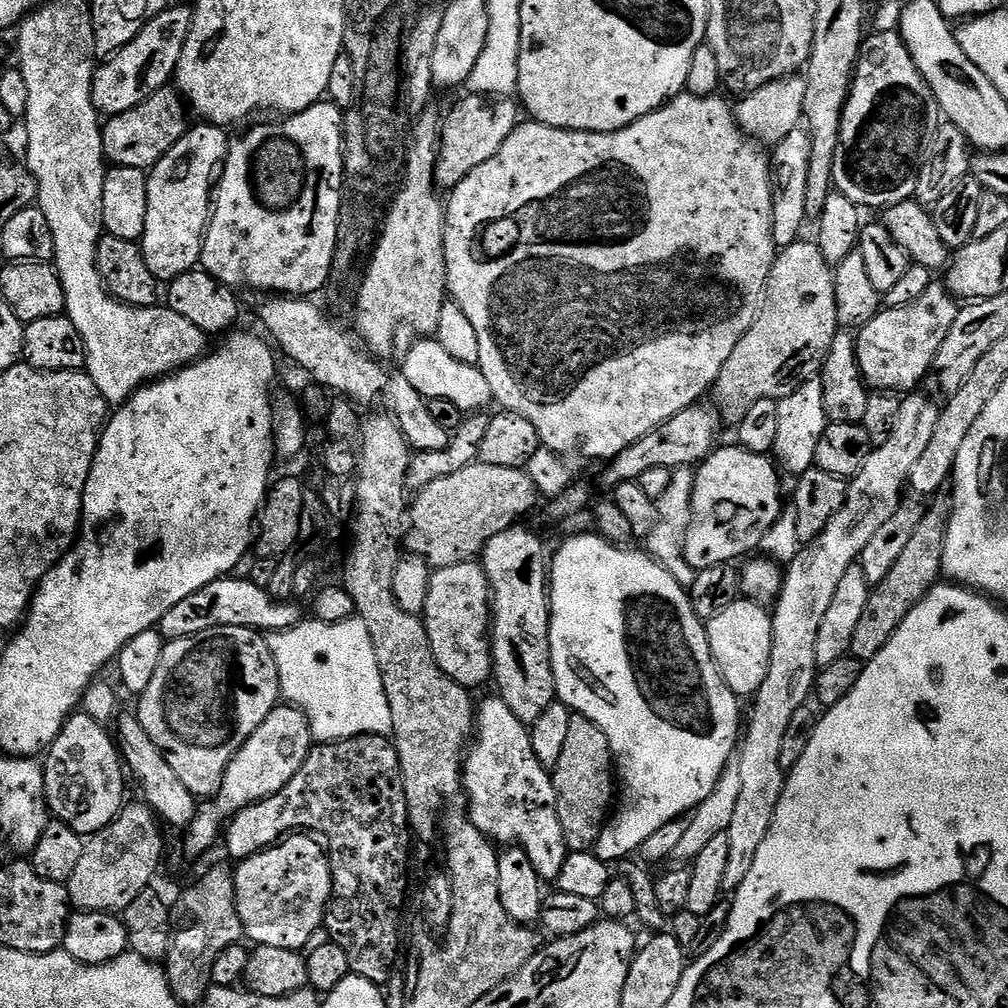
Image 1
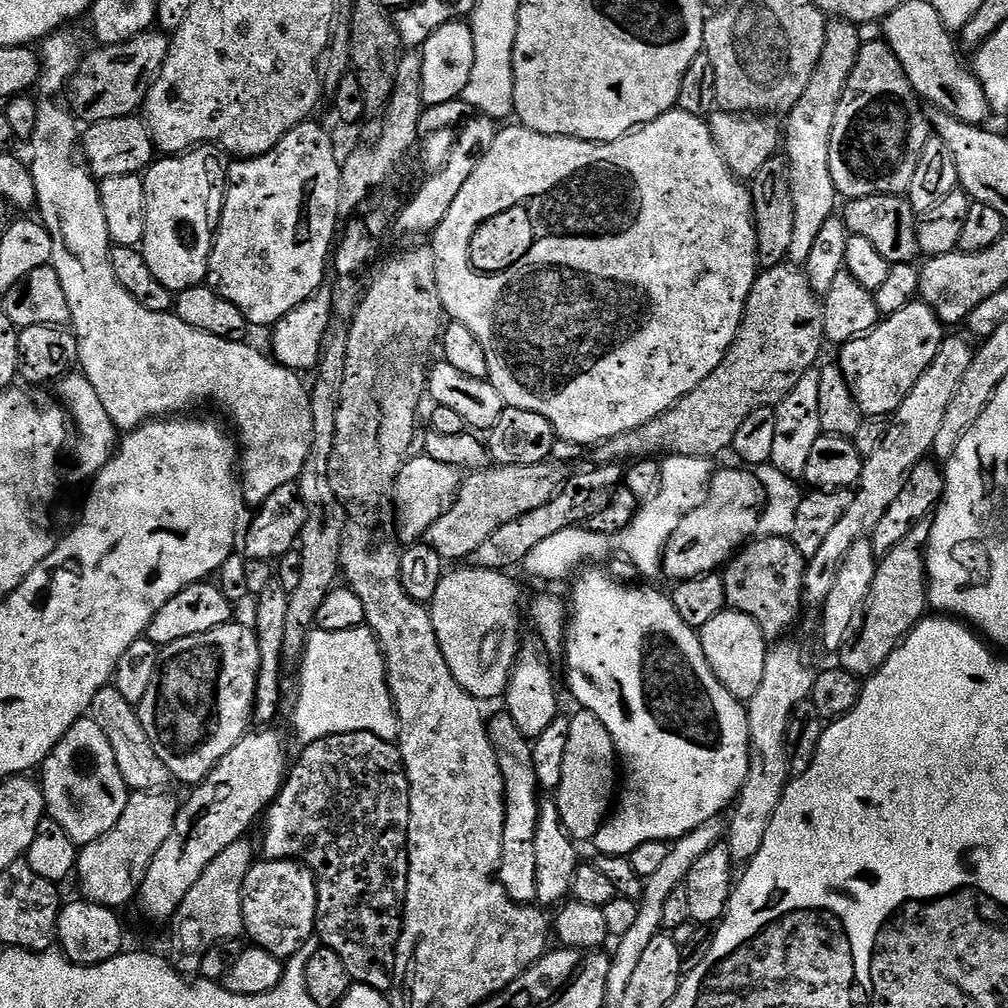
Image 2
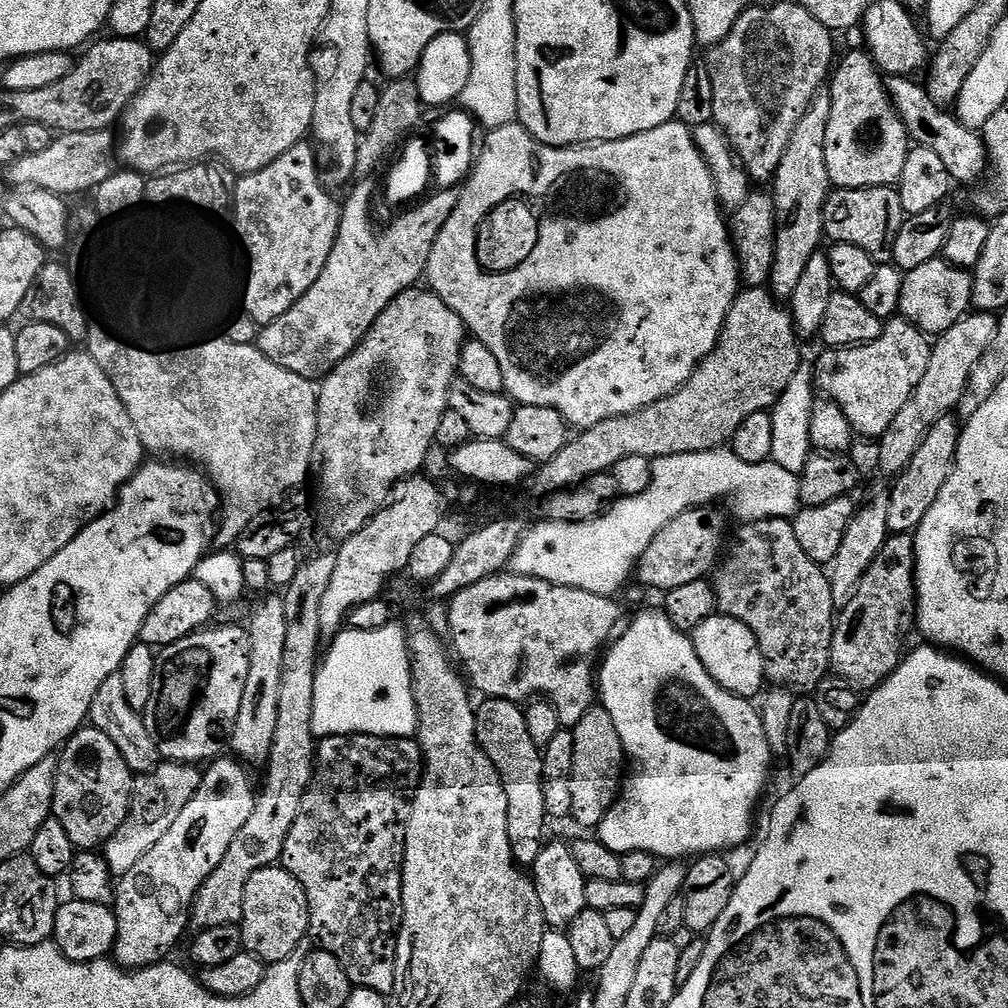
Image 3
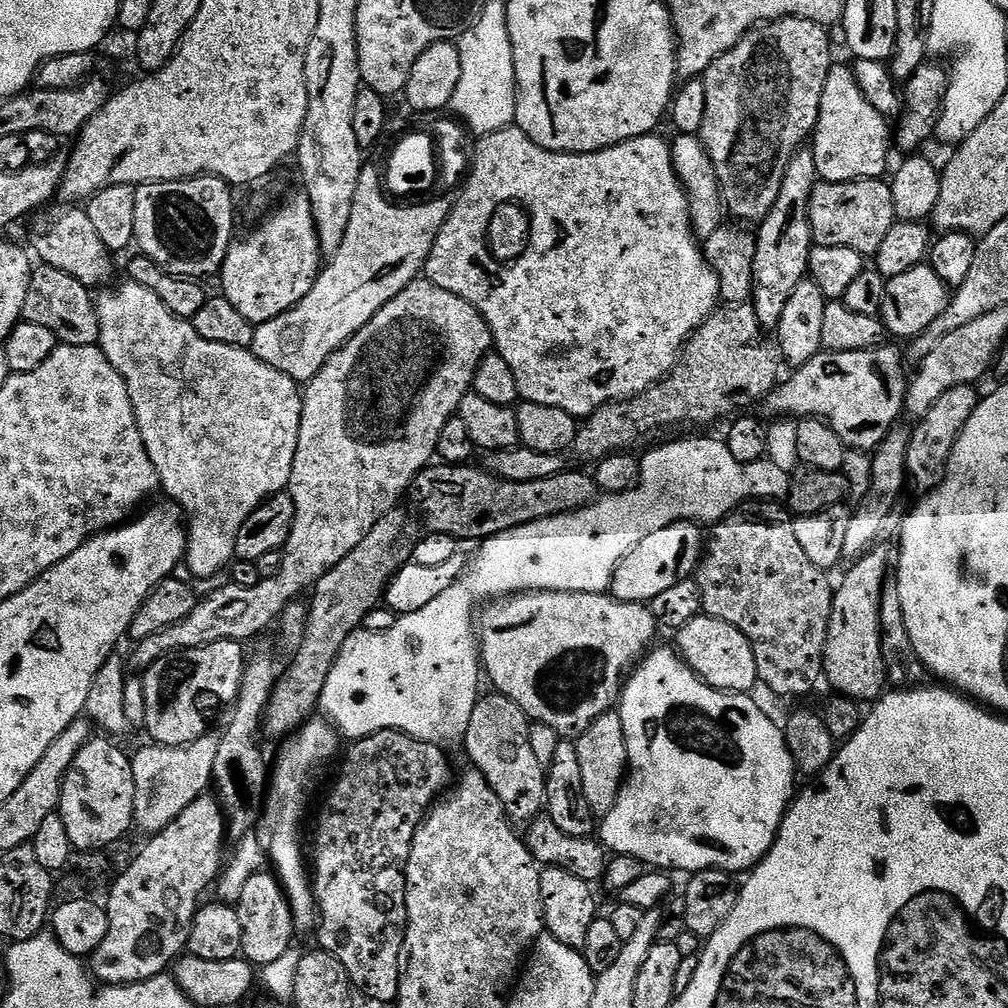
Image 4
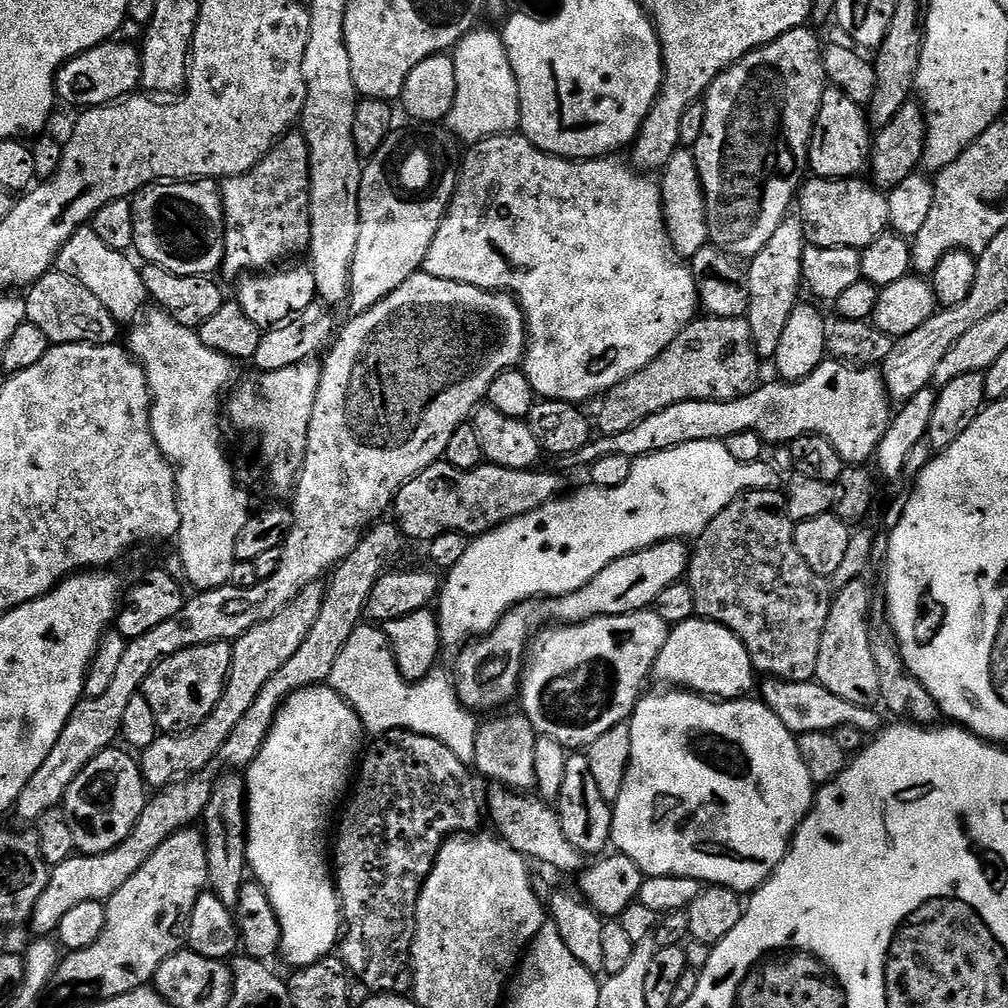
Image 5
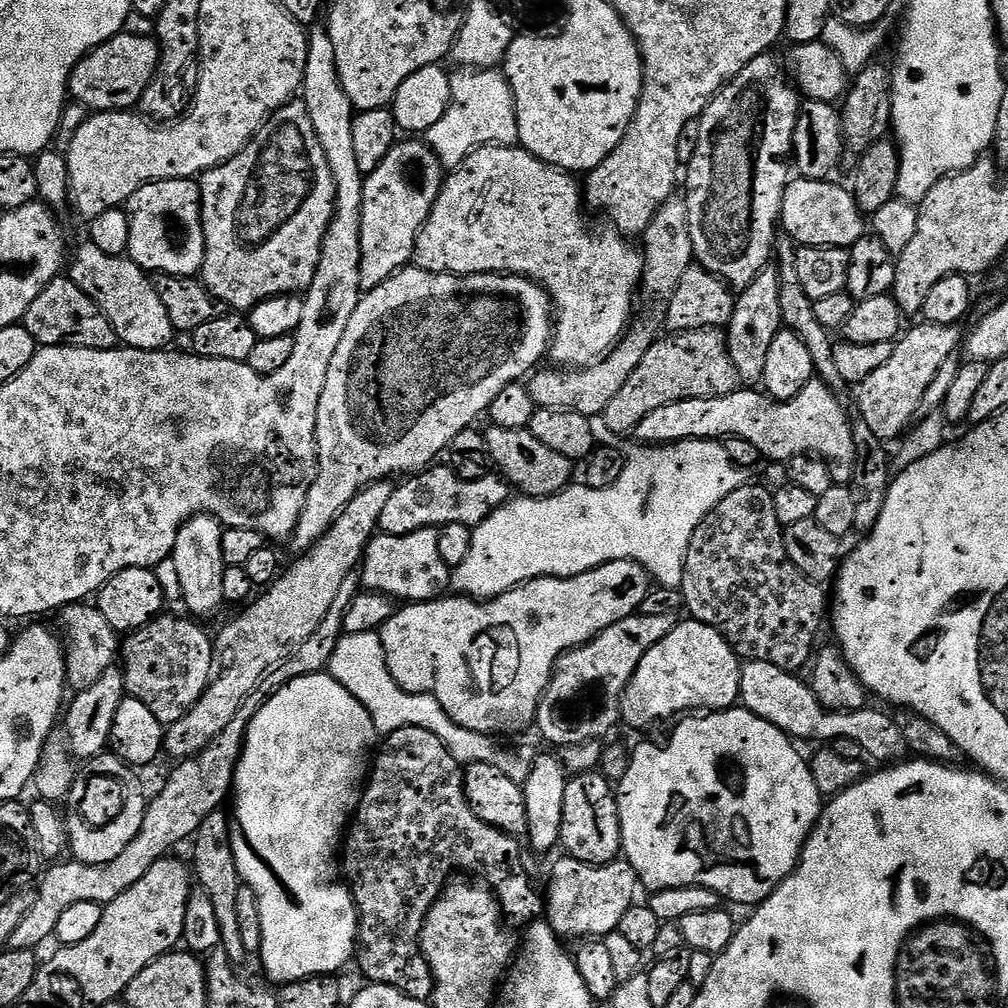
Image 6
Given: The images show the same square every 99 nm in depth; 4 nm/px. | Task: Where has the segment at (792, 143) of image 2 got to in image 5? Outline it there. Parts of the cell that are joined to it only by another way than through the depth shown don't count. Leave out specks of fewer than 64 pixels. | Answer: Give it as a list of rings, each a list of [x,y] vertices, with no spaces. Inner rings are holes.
[[[789,214],[770,242],[762,246],[762,250],[753,256],[746,268],[748,281],[748,314],[747,321],[752,335],[752,345],[761,358],[775,357],[778,342],[782,339],[782,330],[786,330],[786,321],[796,309],[802,293],[802,254],[806,247],[804,227],[800,224],[800,217]]]

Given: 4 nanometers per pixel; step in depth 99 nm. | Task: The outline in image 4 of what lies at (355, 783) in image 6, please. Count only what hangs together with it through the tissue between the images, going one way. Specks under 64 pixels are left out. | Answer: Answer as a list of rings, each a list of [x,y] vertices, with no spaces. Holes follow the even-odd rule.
[[[309,719],[287,741],[289,744],[285,746],[284,753],[277,758],[276,764],[274,760],[274,767],[270,772],[270,791],[267,793],[266,807],[262,812],[263,823],[264,820],[268,823],[268,832],[272,835],[266,840],[270,864],[280,883],[284,885],[292,913],[296,916],[296,927],[300,930],[310,927],[311,924],[313,927],[318,920],[310,868],[309,865],[308,868],[304,865],[304,852],[300,849],[300,815],[303,814],[304,803],[308,800],[308,775],[319,764],[326,763],[335,754],[336,747],[342,743],[335,727],[327,719],[316,719]]]

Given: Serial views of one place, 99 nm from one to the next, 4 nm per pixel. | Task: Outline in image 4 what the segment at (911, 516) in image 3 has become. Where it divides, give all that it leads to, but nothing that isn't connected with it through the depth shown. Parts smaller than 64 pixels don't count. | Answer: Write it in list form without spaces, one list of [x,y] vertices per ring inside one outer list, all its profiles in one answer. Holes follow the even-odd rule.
[[[970,384],[954,386],[954,390],[946,390],[926,414],[919,417],[920,424],[915,429],[911,429],[908,437],[908,449],[906,450],[906,470],[908,471],[907,487],[917,492],[917,497],[923,498],[939,486],[948,473],[948,459],[952,456],[954,446],[966,430],[966,422],[974,414],[974,410],[979,406],[982,399],[981,393],[976,393],[977,389]]]

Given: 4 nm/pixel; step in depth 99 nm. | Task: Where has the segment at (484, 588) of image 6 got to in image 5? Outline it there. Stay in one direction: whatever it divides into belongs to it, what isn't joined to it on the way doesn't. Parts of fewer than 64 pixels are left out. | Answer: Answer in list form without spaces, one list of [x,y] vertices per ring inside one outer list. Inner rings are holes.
[[[718,440],[686,442],[682,446],[671,448],[665,452],[655,452],[649,456],[635,457],[632,461],[630,478],[626,478],[626,482],[622,482],[622,486],[614,486],[613,488],[587,486],[588,488],[580,488],[573,496],[567,496],[567,494],[561,495],[559,498],[552,500],[546,506],[542,506],[538,510],[530,510],[530,514],[522,514],[510,522],[500,524],[496,528],[490,528],[480,536],[475,537],[475,539],[469,543],[466,554],[462,554],[462,559],[458,561],[458,566],[447,569],[446,575],[443,577],[440,585],[440,595],[438,597],[440,612],[438,611],[438,623],[440,625],[441,645],[448,646],[448,644],[456,644],[455,646],[463,646],[469,643],[473,638],[486,636],[490,629],[495,626],[511,608],[516,607],[518,604],[523,604],[526,600],[565,596],[574,590],[582,590],[582,586],[586,586],[586,582],[590,582],[590,578],[602,574],[602,570],[606,570],[606,566],[610,566],[610,562],[614,562],[623,556],[628,556],[631,552],[641,552],[642,549],[649,548],[655,544],[661,544],[664,540],[695,538],[699,536],[701,532],[704,532],[706,526],[710,526],[710,522],[714,522],[714,518],[718,518],[718,514],[722,514],[722,510],[726,510],[726,506],[730,506],[730,502],[734,502],[738,499],[743,492],[761,492],[767,488],[776,490],[781,487],[781,484],[781,473],[777,471],[771,463],[765,462],[764,460],[750,462],[749,464],[738,462],[738,458],[734,458],[730,455],[730,450],[726,450],[724,443]]]

